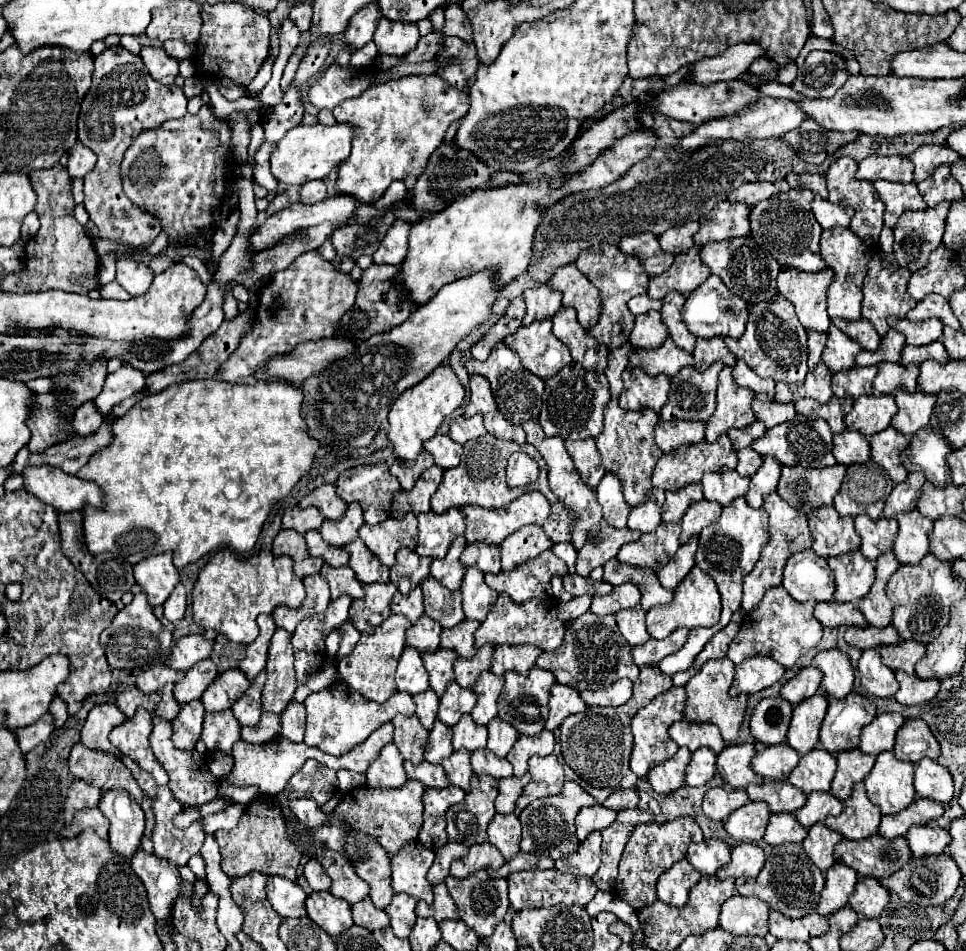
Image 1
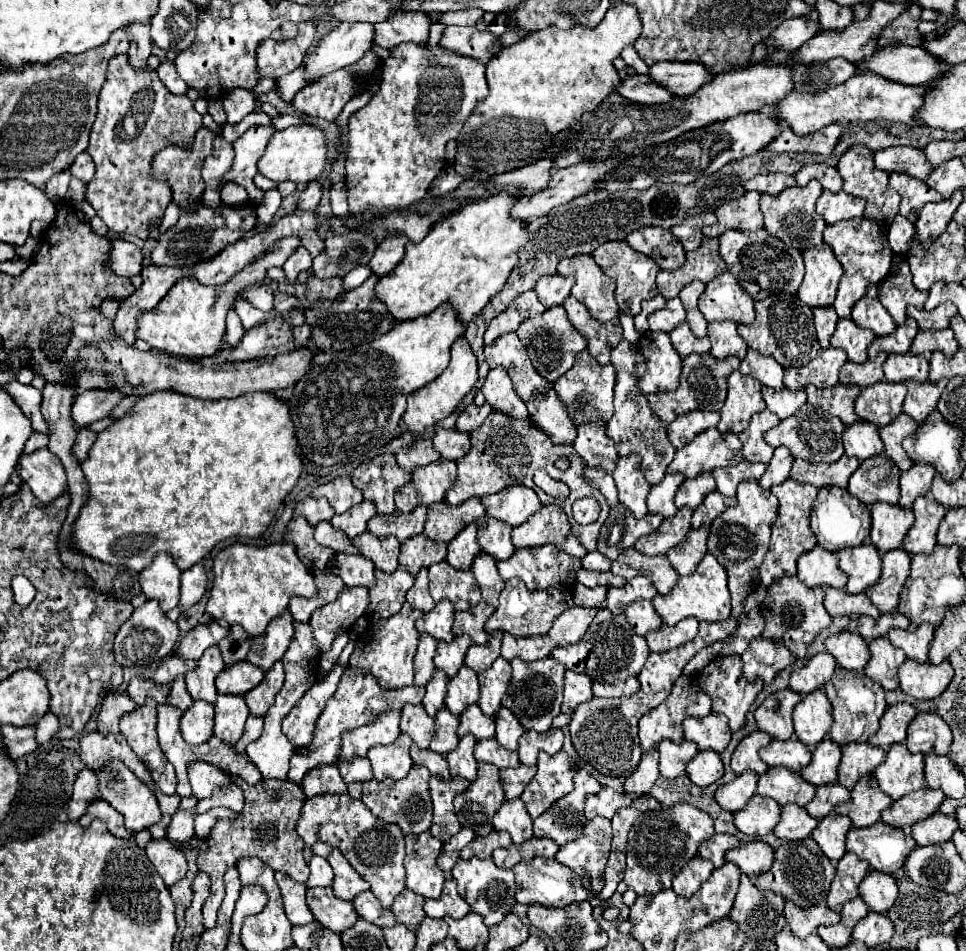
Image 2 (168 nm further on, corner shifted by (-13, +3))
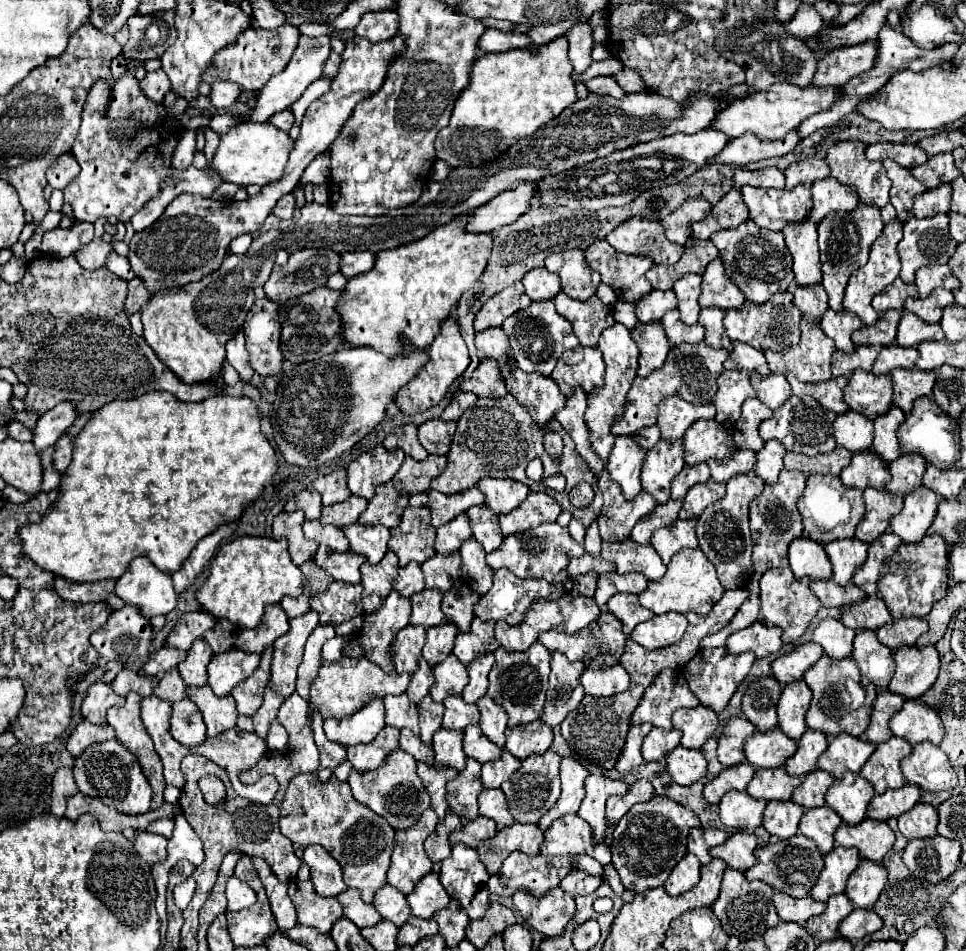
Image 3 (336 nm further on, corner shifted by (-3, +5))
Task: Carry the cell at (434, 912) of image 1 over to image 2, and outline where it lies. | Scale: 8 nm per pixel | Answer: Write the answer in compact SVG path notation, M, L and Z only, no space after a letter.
M448 879L444 883L442 895L438 899L426 899L424 911L428 917L434 917L434 919L440 919L440 917L454 917L456 919L456 917L466 915L470 911L470 905L458 895L454 879Z

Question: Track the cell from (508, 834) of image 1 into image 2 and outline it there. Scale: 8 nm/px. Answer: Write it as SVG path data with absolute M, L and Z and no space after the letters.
M520 799L502 801L502 807L494 813L492 825L496 831L508 831L514 843L524 843L532 837L532 819Z

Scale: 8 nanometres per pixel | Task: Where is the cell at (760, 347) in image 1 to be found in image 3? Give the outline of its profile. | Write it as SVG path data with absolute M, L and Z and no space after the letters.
M784 291L784 293L772 295L762 305L746 301L740 309L726 311L724 327L732 341L742 341L742 343L754 345L756 349L762 349L762 351L772 349L772 351L780 353L780 351L788 351L792 345L800 343L800 319L802 319L802 313L794 305L792 293Z

